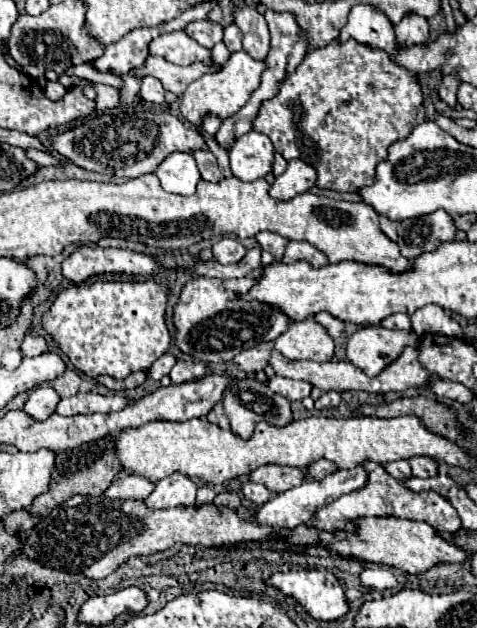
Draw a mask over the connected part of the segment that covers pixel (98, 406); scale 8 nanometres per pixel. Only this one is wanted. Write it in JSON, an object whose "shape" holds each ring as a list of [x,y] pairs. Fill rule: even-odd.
{"shape":[[[76,393],[72,397],[60,399],[56,405],[58,415],[78,415],[78,413],[110,413],[132,405],[134,399],[122,395],[98,395],[98,393]]]}

